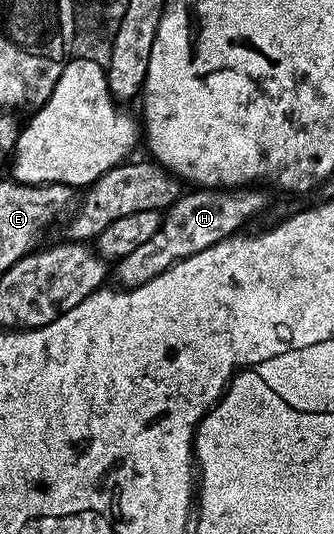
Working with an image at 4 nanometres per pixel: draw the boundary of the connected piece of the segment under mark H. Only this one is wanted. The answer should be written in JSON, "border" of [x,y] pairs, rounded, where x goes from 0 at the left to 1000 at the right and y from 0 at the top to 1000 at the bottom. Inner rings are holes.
{"border":[[[722,350],[692,358],[668,354],[590,352],[587,361],[554,360],[518,384],[503,386],[485,406],[485,419],[476,433],[455,446],[425,455],[404,470],[389,470],[362,489],[344,491],[341,526],[350,536],[398,541],[497,507],[512,496],[530,496],[545,485],[569,478],[593,478],[593,470],[617,470],[617,463],[641,463],[641,455],[671,451],[683,444],[716,438],[719,429],[751,406],[766,406],[802,384],[802,369],[787,361],[793,356],[778,350]]]}

